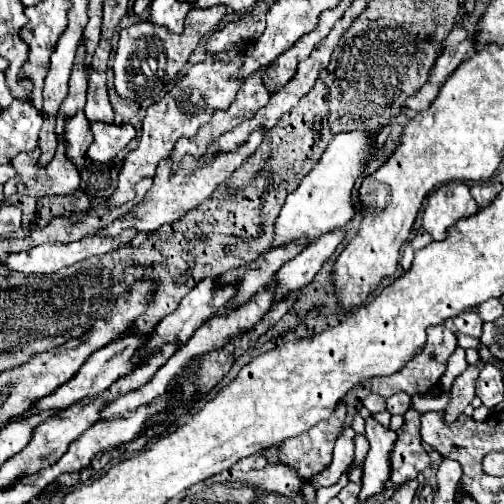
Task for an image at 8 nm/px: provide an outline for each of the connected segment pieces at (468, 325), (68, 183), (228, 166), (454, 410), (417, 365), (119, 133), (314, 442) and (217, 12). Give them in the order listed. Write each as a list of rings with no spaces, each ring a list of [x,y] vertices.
[[[469,310],[469,312],[463,312],[459,318],[453,320],[455,328],[463,334],[469,334],[469,336],[481,336],[481,328],[483,328],[483,320],[479,320],[479,316],[475,316],[475,310]]]
[[[59,138],[57,152],[47,166],[37,166],[39,160],[39,148],[27,154],[15,156],[11,160],[11,166],[17,172],[15,182],[19,184],[17,192],[33,198],[43,198],[43,196],[67,196],[79,188],[79,170],[71,160],[65,156],[65,144]]]
[[[255,130],[255,132],[251,132],[249,140],[241,148],[225,152],[225,154],[217,154],[215,162],[211,162],[211,164],[201,164],[199,162],[201,158],[189,158],[185,162],[185,166],[173,178],[169,178],[169,168],[167,170],[159,168],[157,174],[153,176],[151,190],[145,194],[145,198],[129,214],[125,215],[124,218],[133,218],[134,227],[137,228],[137,232],[155,232],[163,224],[179,220],[189,210],[193,210],[195,206],[199,206],[201,202],[205,202],[211,196],[211,192],[219,184],[223,184],[257,150],[257,146],[261,144],[261,140],[263,140],[263,130]]]
[[[479,360],[475,366],[467,366],[467,370],[453,382],[451,402],[445,408],[447,422],[455,422],[459,418],[459,414],[465,410],[465,406],[469,406],[471,400],[475,398],[475,380],[477,380],[479,372],[483,370],[483,366],[485,366],[483,360]]]
[[[437,324],[435,328],[429,328],[423,352],[419,356],[415,356],[415,360],[409,360],[399,372],[395,372],[395,376],[377,376],[373,380],[371,392],[381,394],[383,398],[389,398],[389,396],[393,396],[397,392],[407,392],[411,396],[427,394],[439,382],[439,378],[443,376],[445,366],[447,366],[447,358],[453,354],[455,348],[457,348],[457,338],[445,324]]]
[[[91,122],[91,132],[95,140],[85,152],[85,158],[91,162],[103,162],[103,164],[111,162],[117,156],[117,152],[121,152],[137,134],[136,129],[129,123],[116,125]]]
[[[339,404],[339,408],[335,408],[327,420],[315,424],[315,428],[309,428],[303,432],[303,436],[285,440],[279,448],[279,460],[295,468],[299,478],[311,480],[311,476],[319,474],[331,464],[333,446],[343,430],[345,414],[347,406]]]
[[[213,6],[205,10],[191,8],[185,20],[185,30],[179,36],[167,32],[167,28],[157,26],[153,22],[139,22],[121,30],[117,54],[113,60],[115,92],[125,100],[155,98],[171,80],[177,78],[179,70],[187,64],[191,52],[197,48],[201,38],[213,32],[223,20],[223,16],[225,16],[225,6]]]

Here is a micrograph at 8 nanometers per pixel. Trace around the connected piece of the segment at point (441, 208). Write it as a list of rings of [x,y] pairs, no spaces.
[[[447,182],[439,186],[427,200],[423,212],[423,230],[427,230],[433,240],[445,240],[447,228],[457,220],[477,214],[479,206],[475,204],[469,186],[463,182]]]

